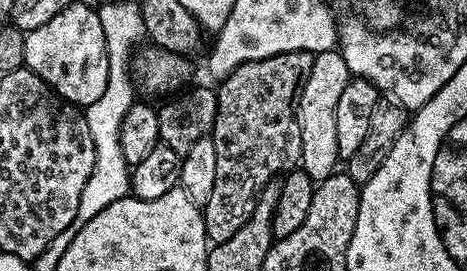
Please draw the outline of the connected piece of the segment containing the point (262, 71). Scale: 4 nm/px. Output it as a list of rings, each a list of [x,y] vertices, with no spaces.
[[[312,51],[279,53],[263,61],[249,61],[239,65],[239,69],[220,80],[216,88],[217,112],[211,132],[215,145],[215,186],[211,189],[211,197],[203,204],[205,238],[210,244],[222,243],[227,241],[227,237],[233,236],[241,228],[243,221],[251,217],[253,201],[267,185],[267,181],[294,170],[300,164],[301,138],[297,106],[301,100],[303,85],[307,85],[307,77],[311,77],[313,56]]]

